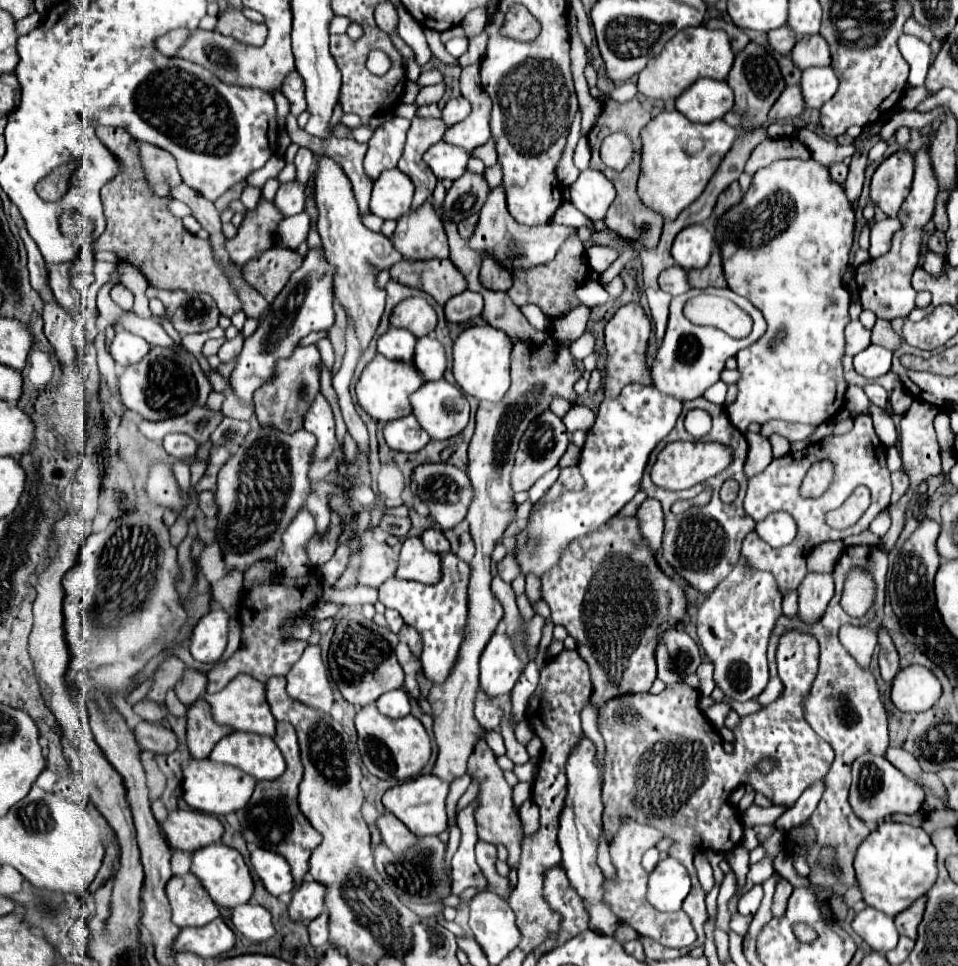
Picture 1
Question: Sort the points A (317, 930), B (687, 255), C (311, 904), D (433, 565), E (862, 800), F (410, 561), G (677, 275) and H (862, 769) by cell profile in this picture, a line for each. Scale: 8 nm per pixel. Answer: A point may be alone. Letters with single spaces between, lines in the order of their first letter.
A
B
C
D F
E H
G

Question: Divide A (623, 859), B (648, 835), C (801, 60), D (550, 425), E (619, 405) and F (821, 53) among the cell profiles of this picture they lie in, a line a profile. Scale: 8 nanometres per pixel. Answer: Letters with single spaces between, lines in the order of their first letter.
A B
C F
D
E

